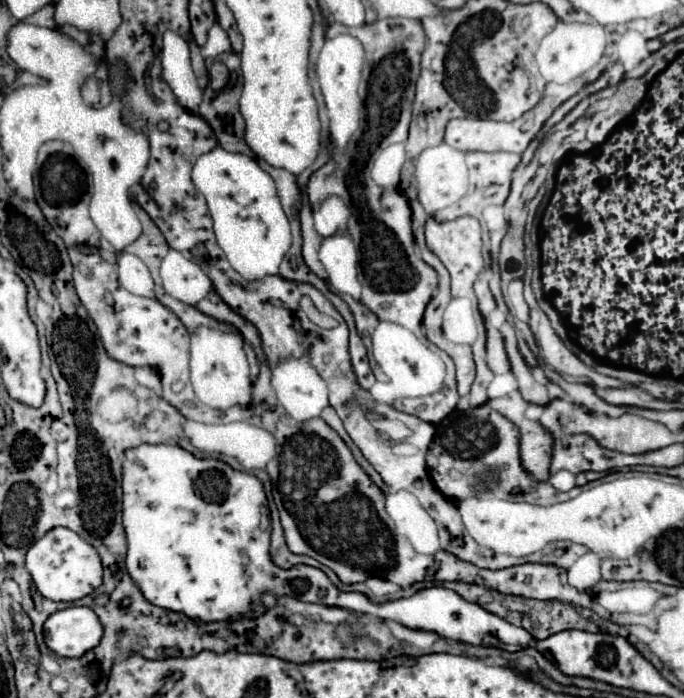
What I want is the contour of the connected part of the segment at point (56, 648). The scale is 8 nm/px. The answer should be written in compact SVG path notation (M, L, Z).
M89 607L55 611L43 625L47 647L61 657L81 657L97 647L103 635L101 621Z

